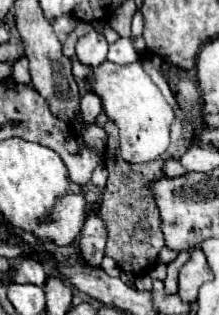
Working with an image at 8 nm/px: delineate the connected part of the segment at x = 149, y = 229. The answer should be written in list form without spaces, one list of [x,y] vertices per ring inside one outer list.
[[[177,118],[171,124],[171,144],[163,156],[153,160],[153,162],[147,162],[147,164],[129,164],[121,158],[119,136],[117,136],[115,124],[109,120],[103,128],[109,136],[109,142],[105,148],[105,166],[109,170],[109,180],[107,180],[105,194],[103,194],[101,208],[99,208],[99,214],[103,216],[103,220],[107,222],[107,228],[109,228],[105,256],[113,258],[121,266],[121,270],[127,270],[127,272],[133,272],[135,276],[141,276],[153,268],[153,264],[157,262],[157,254],[165,244],[163,230],[161,230],[161,216],[159,216],[157,204],[155,204],[155,194],[149,188],[149,182],[165,178],[163,162],[171,156],[175,160],[179,160],[181,158],[181,144],[183,144],[181,140],[193,140],[193,134],[189,130],[185,130],[181,120]]]

